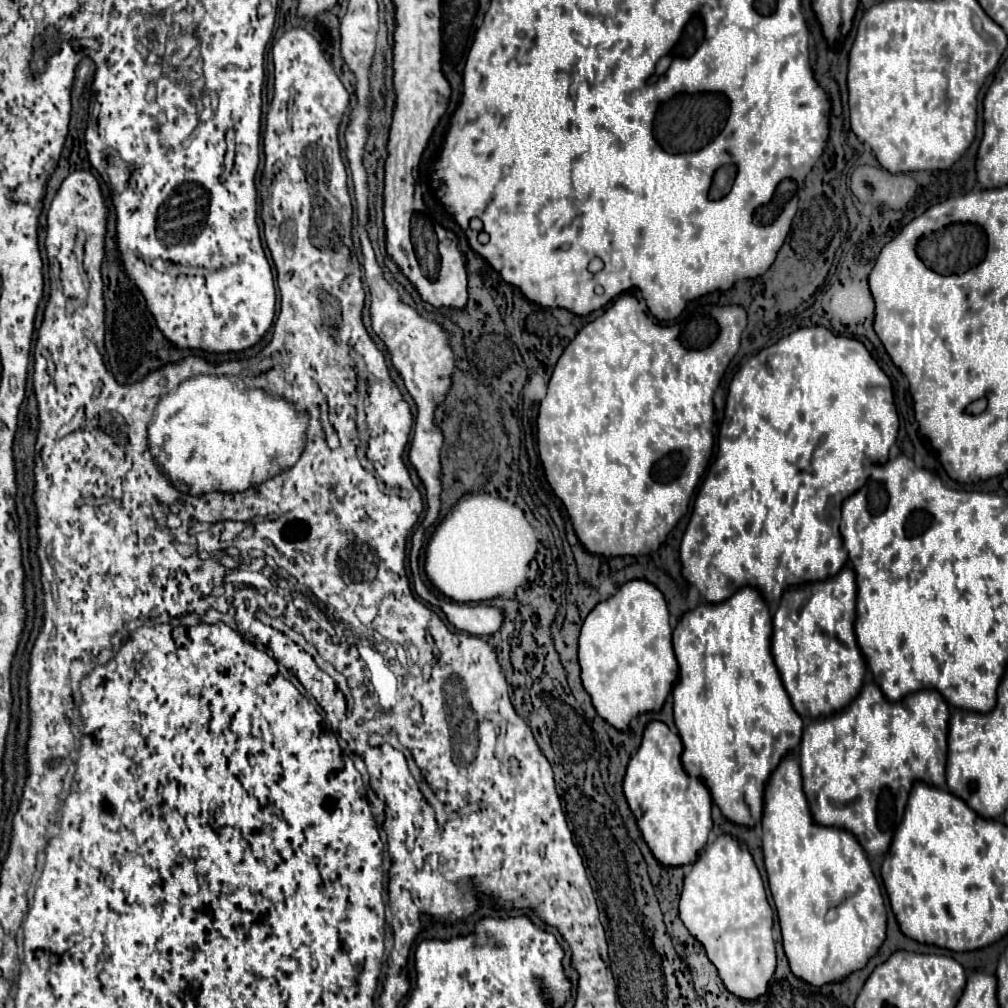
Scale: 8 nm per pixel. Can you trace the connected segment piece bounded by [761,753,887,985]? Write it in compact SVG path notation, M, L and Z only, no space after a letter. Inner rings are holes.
M787 753L767 781L761 827L763 827L761 841L763 841L769 889L777 907L779 925L783 933L783 947L791 971L811 985L841 981L851 971L863 967L877 953L877 949L885 939L887 917L885 917L883 895L857 837L847 829L823 827L813 821L807 797L803 793L803 779L795 753ZM829 905L837 907L839 915L835 921L825 921L825 913Z

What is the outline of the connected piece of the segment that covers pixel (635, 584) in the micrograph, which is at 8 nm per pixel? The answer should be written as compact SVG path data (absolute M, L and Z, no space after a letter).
M631 579L623 583L607 601L597 603L583 621L579 637L579 663L583 685L593 699L597 713L615 729L625 731L635 715L661 709L665 697L679 679L679 665L671 645L669 609L663 593L647 579Z

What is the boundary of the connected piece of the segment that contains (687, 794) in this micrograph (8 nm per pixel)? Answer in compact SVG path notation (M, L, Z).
M663 721L647 723L637 753L629 759L623 789L629 807L641 827L643 839L663 865L693 863L707 843L713 827L711 793L699 777L685 773L681 765L683 743Z

